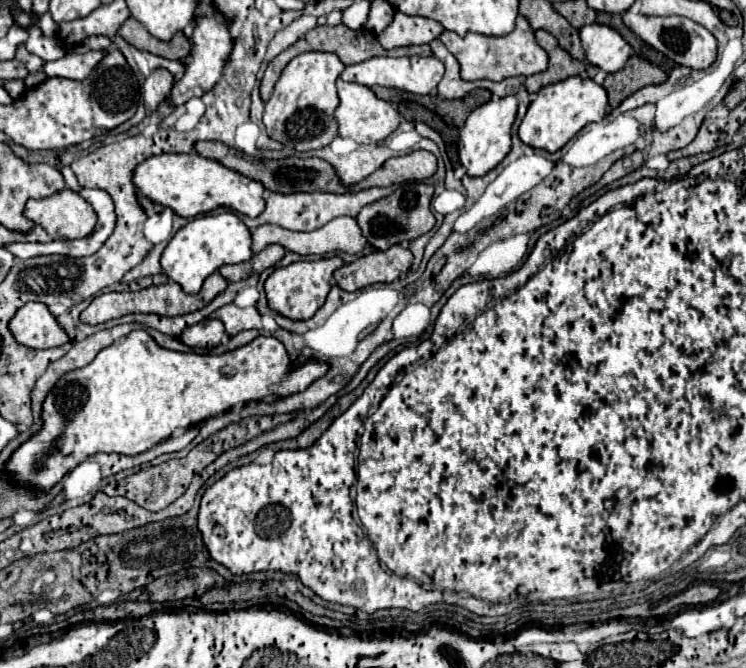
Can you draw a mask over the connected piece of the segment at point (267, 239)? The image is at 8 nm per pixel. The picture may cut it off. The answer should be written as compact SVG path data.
M337 217L333 221L329 221L327 225L309 231L309 233L299 233L299 231L289 231L283 229L279 225L261 225L253 231L253 253L259 253L261 249L265 249L271 243L279 243L283 245L287 251L299 253L299 255L323 255L329 251L345 251L345 253L361 253L363 247L367 245L367 239L363 237L357 221L353 217Z

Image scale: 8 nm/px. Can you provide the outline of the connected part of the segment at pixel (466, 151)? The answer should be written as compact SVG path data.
M513 95L499 101L489 101L477 107L465 121L459 135L459 161L467 169L467 175L481 177L497 167L511 151L511 125L517 115L517 99Z

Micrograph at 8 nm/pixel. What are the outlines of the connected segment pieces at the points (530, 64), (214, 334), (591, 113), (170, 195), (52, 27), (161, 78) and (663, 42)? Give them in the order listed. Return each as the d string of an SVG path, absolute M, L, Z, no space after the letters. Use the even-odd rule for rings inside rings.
M517 17L517 25L509 35L503 37L489 37L481 33L467 33L465 37L459 37L453 31L443 31L439 37L445 47L455 55L455 59L461 65L461 77L465 81L477 81L477 79L491 79L491 81L503 81L507 77L519 77L519 75L533 75L547 69L547 53L541 49L541 45L535 41L535 31L531 29L529 21L525 17Z
M205 319L201 323L187 327L179 339L189 347L207 349L207 347L217 347L223 335L225 335L225 327L223 323L219 323L219 319Z
M569 77L565 81L545 85L541 87L541 91L537 91L535 99L527 109L527 115L519 125L519 139L529 147L555 153L587 123L601 121L605 117L605 109L607 109L607 93L601 85L597 85L591 79Z
M195 151L185 155L157 155L143 161L135 169L133 183L153 203L171 207L181 217L195 217L201 213L209 213L217 207L231 207L247 217L259 217L265 209L265 187L259 181L253 181L213 159L205 159Z
M45 13L45 15L39 17L37 27L41 29L41 33L43 33L45 37L55 37L55 35L57 35L57 23L51 19L49 13Z
M153 69L141 87L141 95L147 111L155 111L161 101L167 99L173 87L173 75L167 69Z
M625 11L623 13L623 23L637 37L641 37L645 43L649 43L651 47L655 47L657 51L661 51L663 55L667 55L669 59L673 59L679 65L685 65L685 67L691 67L691 69L707 69L717 57L717 41L715 41L715 37L705 27L697 25L695 21L691 21L687 17L679 17L679 15L649 17L649 15Z

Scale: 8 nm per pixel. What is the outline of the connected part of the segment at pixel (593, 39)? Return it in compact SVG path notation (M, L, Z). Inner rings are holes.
M591 23L579 29L587 61L605 73L615 73L623 69L627 59L633 55L631 45L611 27Z

